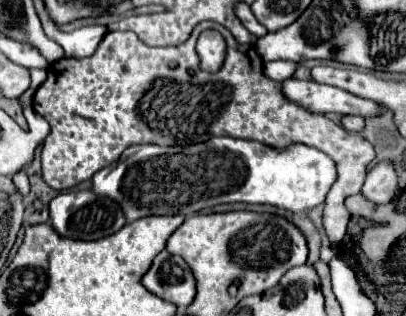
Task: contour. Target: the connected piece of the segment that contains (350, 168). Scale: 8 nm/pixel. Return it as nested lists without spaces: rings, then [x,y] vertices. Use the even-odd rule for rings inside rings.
[[[217,22],[197,24],[187,42],[171,48],[151,48],[133,32],[107,32],[93,56],[49,64],[47,80],[35,92],[33,110],[51,126],[41,152],[43,178],[55,190],[69,190],[117,162],[121,152],[133,144],[189,146],[213,136],[257,140],[277,150],[289,144],[309,144],[325,152],[337,166],[337,180],[325,198],[323,222],[336,226],[338,244],[351,218],[343,200],[359,194],[375,150],[361,134],[347,132],[329,118],[309,114],[283,98],[277,82],[263,76],[263,60],[255,46],[253,50],[239,46]],[[203,30],[217,30],[227,42],[225,60],[217,72],[205,72],[199,66],[195,44]]]

